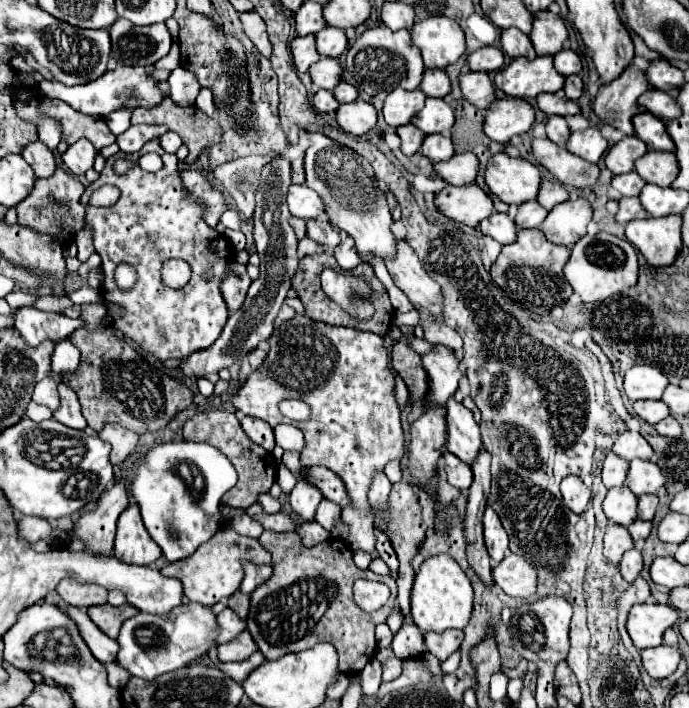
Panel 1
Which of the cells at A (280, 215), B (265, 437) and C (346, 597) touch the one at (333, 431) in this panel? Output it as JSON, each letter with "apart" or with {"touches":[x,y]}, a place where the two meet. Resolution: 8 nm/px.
{"A":{"touches":[272,332]},"B":{"touches":[261,419]},"C":{"touches":[348,546]}}

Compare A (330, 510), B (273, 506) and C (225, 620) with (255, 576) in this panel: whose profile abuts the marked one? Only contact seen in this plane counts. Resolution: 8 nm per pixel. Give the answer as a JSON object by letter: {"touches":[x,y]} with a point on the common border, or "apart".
{"A":"apart","B":"apart","C":"apart"}

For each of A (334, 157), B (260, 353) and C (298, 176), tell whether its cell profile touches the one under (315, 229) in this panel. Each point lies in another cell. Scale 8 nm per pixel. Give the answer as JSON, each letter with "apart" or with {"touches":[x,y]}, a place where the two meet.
{"A":{"touches":[331,223]},"B":"apart","C":"apart"}

